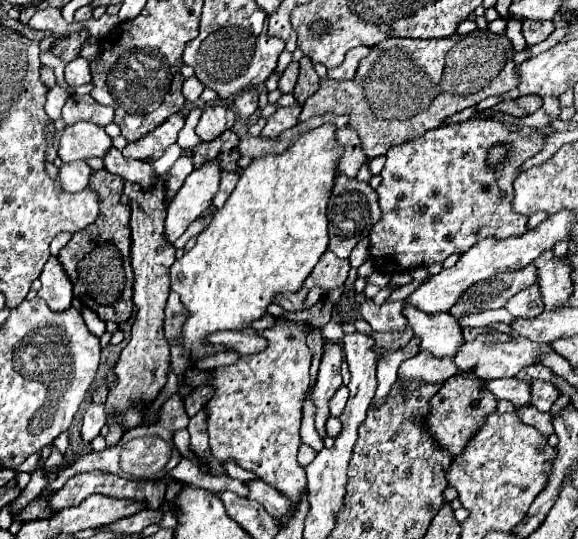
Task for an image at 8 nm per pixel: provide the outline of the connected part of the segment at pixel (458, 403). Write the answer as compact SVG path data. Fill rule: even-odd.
M459 372L457 376L449 378L431 400L427 430L445 450L451 452L451 456L457 456L459 452L463 452L467 438L471 438L475 430L479 430L479 424L483 424L483 420L491 412L495 412L495 406L497 406L497 398L485 388L483 378L479 378L475 372Z

